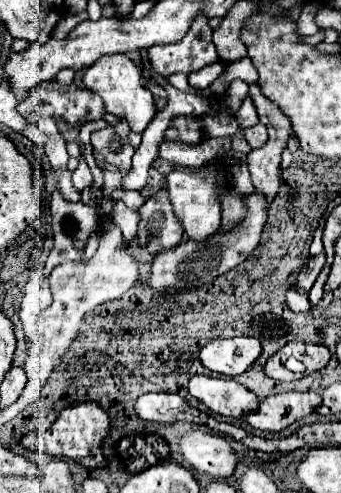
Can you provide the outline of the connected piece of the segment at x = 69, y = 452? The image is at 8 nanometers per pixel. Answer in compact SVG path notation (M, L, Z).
M87 401L87 403L77 403L77 405L61 411L61 415L57 417L57 421L51 425L49 431L27 433L23 437L23 447L31 449L31 451L47 453L51 457L65 457L65 459L81 463L89 469L103 469L103 467L107 467L107 459L101 451L101 445L103 445L103 439L109 435L109 431L111 431L111 419L109 419L107 411L103 407L99 407L97 403Z

